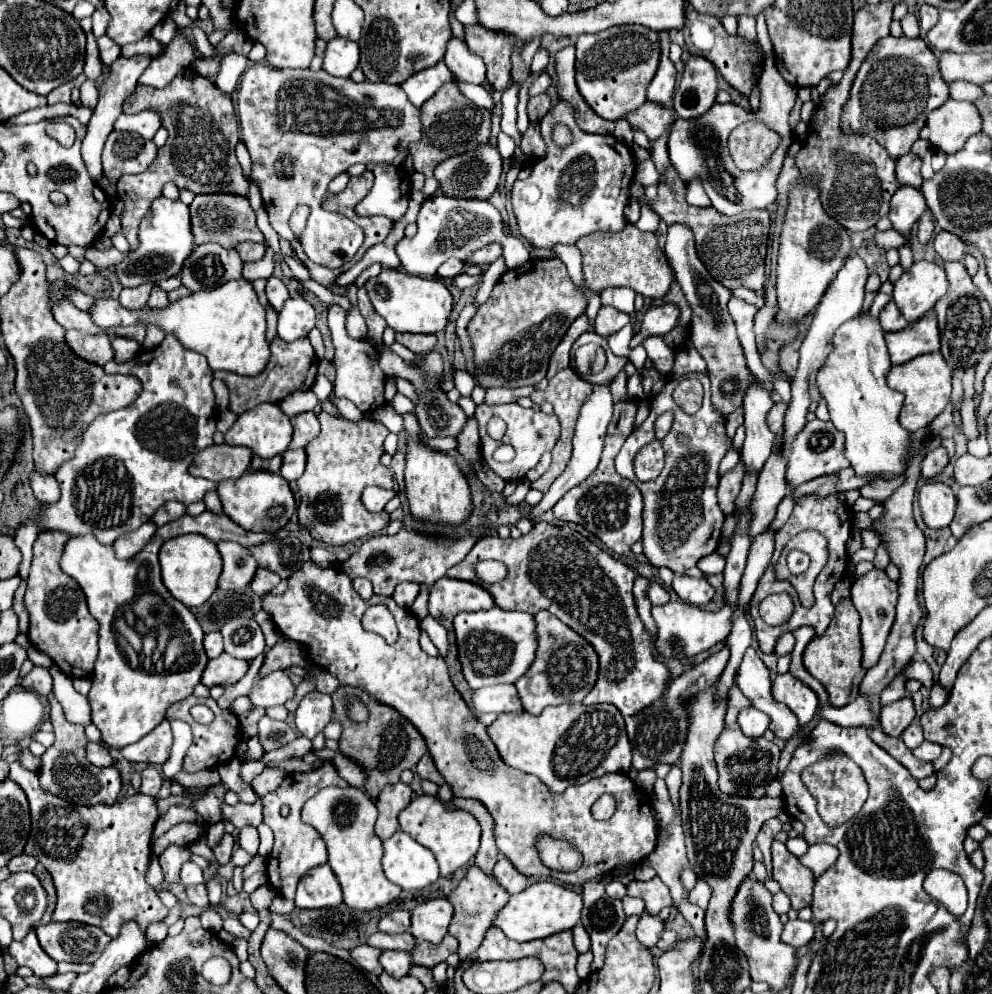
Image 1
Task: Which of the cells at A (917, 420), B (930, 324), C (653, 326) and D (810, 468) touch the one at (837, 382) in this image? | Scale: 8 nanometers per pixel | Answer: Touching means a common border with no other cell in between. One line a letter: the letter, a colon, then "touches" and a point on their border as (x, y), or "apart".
A: touches (903, 400)
B: touches (887, 349)
C: apart
D: touches (843, 441)

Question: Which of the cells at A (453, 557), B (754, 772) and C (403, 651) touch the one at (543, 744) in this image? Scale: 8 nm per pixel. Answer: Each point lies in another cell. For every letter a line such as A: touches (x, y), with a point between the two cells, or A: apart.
A: apart
B: apart
C: touches (537, 775)

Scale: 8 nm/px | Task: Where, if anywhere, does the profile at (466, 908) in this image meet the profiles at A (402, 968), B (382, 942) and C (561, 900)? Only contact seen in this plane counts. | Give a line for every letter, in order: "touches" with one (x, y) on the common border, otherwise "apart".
A: apart
B: apart
C: touches (500, 910)

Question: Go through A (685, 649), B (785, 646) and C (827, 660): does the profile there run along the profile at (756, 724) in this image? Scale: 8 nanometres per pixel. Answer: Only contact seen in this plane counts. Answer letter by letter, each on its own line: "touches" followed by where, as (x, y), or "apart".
A: apart
B: apart
C: apart

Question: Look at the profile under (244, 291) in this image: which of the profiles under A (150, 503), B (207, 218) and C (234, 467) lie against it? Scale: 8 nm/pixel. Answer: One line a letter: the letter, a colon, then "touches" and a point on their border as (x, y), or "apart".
A: touches (191, 349)
B: apart
C: apart

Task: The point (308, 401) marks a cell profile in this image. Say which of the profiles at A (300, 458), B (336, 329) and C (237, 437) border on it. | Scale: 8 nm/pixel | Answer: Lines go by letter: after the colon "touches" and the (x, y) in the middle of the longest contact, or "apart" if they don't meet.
A: apart
B: apart
C: touches (282, 410)

